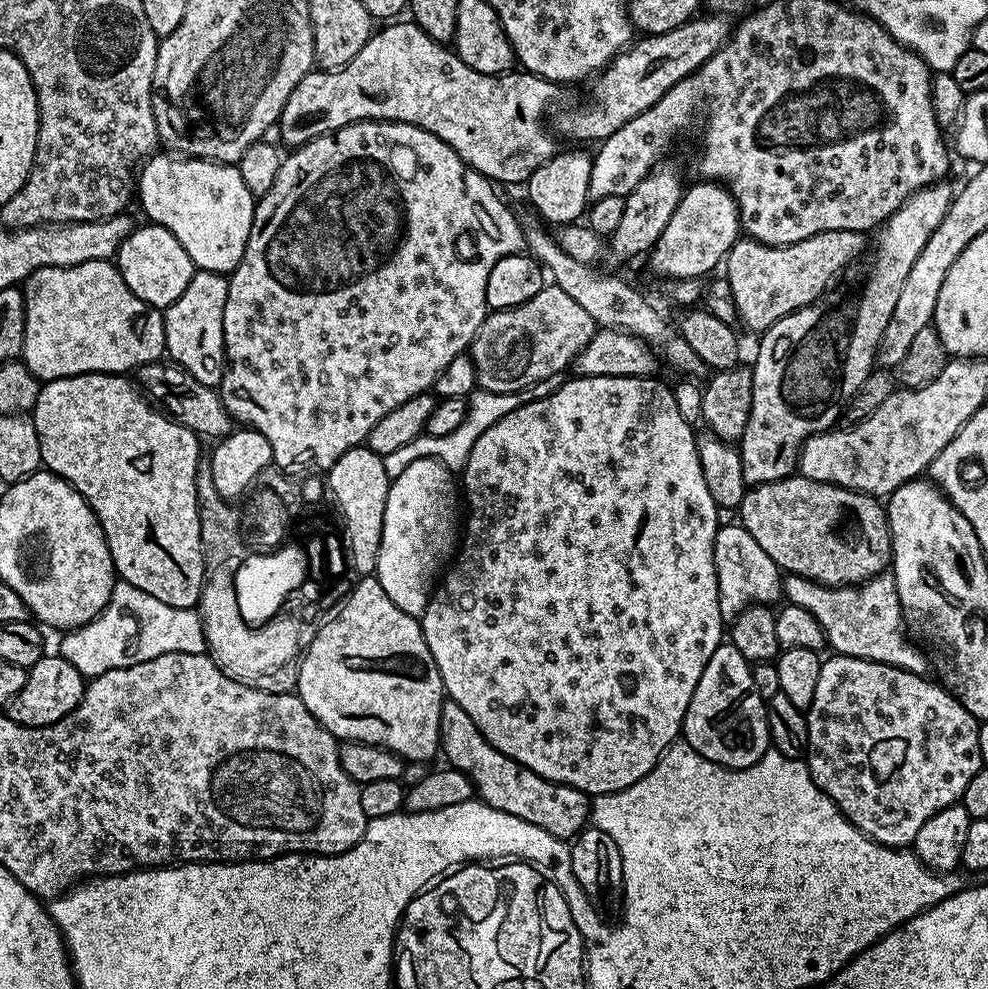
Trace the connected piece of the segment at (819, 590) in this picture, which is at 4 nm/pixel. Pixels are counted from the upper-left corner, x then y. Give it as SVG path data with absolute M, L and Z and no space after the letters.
M885 570L862 584L845 584L842 588L831 588L788 574L782 580L782 596L787 603L802 606L802 610L810 610L810 614L818 618L827 647L832 647L833 653L894 666L919 676L929 671L930 660L928 664L927 658L915 648L917 645L906 631L898 586L891 571Z

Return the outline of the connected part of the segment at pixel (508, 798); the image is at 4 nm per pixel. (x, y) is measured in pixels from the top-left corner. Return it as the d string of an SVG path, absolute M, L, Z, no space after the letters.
M445 699L440 719L440 752L453 768L462 770L476 787L476 796L485 804L494 806L494 810L502 810L506 814L514 814L514 818L522 818L526 822L534 822L534 826L542 826L550 834L560 840L571 841L580 835L589 823L590 797L586 792L579 792L568 784L559 784L553 780L534 774L526 766L522 766L514 758L502 754L489 740L482 730L458 706L458 702Z

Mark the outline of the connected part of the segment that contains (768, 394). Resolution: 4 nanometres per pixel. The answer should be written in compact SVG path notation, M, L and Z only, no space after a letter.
M937 182L908 197L889 220L875 229L853 288L829 287L810 306L786 314L759 337L756 364L751 365L754 394L750 418L738 442L742 474L749 486L793 475L804 441L829 431L841 419L849 398L874 370L876 349L886 322L894 314L898 294L902 294L902 282L906 282L910 266L914 266L922 246L952 205L953 195L954 188L948 182Z

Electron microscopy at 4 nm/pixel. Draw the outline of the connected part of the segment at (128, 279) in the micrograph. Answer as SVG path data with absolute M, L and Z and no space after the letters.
M148 222L145 225L145 228L144 225L138 226L130 234L130 238L122 242L120 253L114 257L114 260L126 286L130 286L130 290L138 294L142 302L146 302L152 308L166 310L192 281L194 265L190 254L186 254L178 238L170 234L170 230L166 230L161 224Z

